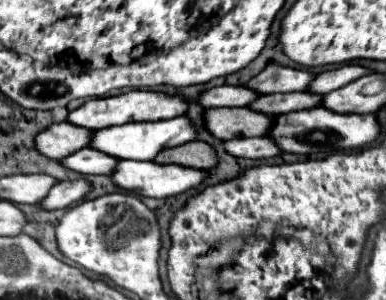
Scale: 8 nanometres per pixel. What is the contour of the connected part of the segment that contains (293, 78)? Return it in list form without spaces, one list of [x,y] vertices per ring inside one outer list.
[[[269,64],[263,72],[259,72],[255,78],[247,82],[249,88],[255,88],[261,94],[273,94],[273,92],[299,92],[307,90],[313,82],[315,74],[307,70],[297,68],[285,68],[279,64]]]

